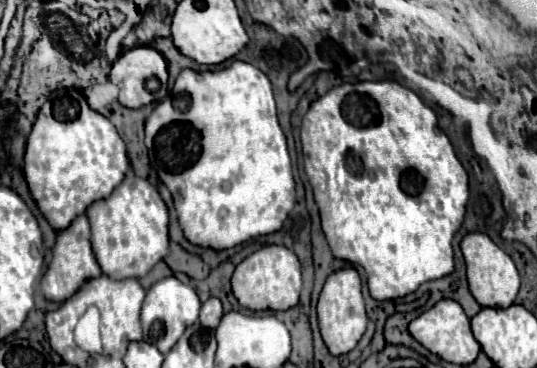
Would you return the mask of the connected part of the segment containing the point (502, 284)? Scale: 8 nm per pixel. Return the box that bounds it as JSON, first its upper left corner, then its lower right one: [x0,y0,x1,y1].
[460,232,520,308]

